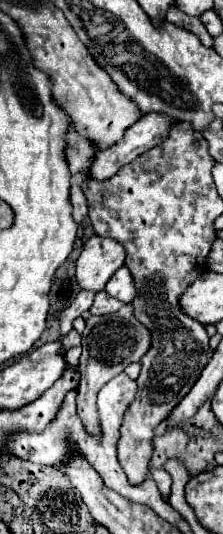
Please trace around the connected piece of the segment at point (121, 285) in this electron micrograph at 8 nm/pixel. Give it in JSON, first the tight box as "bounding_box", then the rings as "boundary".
{"bounding_box":[106,267,136,303],"boundary":[[[120,267],[114,273],[114,277],[106,285],[106,293],[116,297],[122,303],[132,303],[132,299],[136,297],[136,289],[134,289],[134,281],[128,267]]]}

